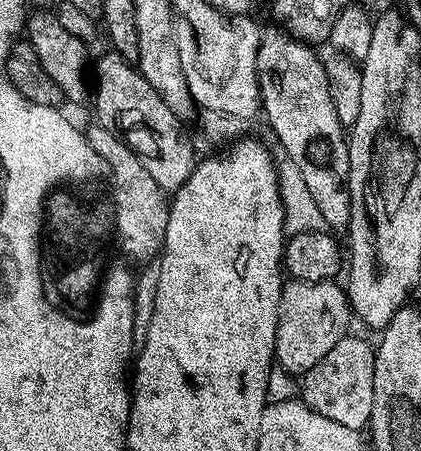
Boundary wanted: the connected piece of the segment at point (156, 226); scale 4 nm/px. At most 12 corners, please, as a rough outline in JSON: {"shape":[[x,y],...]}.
{"shape":[[105,129],[88,143],[110,170],[130,259],[161,252],[170,206],[138,155]]}

